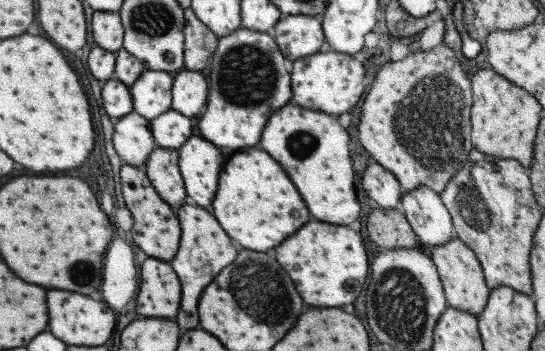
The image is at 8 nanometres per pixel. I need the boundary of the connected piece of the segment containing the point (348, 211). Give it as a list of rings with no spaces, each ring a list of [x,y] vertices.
[[[282,106],[282,110],[270,114],[256,146],[268,152],[284,168],[300,192],[310,216],[330,224],[350,224],[358,218],[360,206],[354,196],[348,134],[336,116],[300,106]]]

